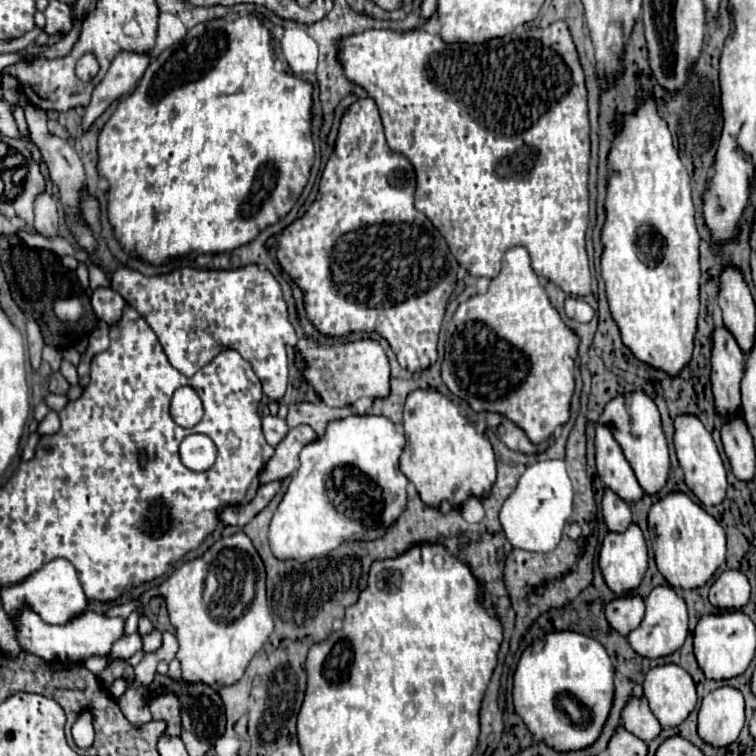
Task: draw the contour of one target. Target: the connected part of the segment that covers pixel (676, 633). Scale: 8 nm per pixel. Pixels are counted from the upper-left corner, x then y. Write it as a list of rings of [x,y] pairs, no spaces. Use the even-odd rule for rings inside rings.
[[[656,586],[650,596],[644,600],[646,616],[636,630],[628,634],[628,642],[632,650],[646,658],[660,658],[676,652],[688,634],[688,612],[684,600],[670,586]]]

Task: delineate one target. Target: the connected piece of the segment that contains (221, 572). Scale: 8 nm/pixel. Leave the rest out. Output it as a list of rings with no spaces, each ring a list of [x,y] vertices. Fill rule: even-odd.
[[[236,532],[216,540],[202,556],[184,562],[160,586],[145,591],[130,604],[111,606],[105,614],[127,617],[154,596],[162,596],[180,642],[176,658],[182,664],[182,678],[186,682],[218,686],[234,684],[242,678],[250,658],[262,648],[274,628],[264,578],[264,564],[250,538],[244,532]]]

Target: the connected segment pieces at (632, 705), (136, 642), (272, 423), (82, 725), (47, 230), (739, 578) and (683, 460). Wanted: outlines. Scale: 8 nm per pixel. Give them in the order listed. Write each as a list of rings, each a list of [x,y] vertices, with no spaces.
[[[632,696],[622,708],[622,726],[644,742],[650,742],[662,730],[658,720],[650,712],[646,698],[636,698],[636,696]]]
[[[122,634],[114,644],[112,644],[112,654],[110,658],[130,658],[138,650],[142,650],[142,638],[140,634]]]
[[[264,416],[262,418],[262,428],[264,428],[264,436],[266,436],[266,442],[270,446],[276,446],[288,432],[288,426],[282,418],[278,416]]]
[[[84,706],[80,712],[78,712],[78,718],[76,722],[72,724],[72,738],[76,742],[78,748],[90,748],[92,744],[92,738],[94,738],[94,716],[92,716],[92,710],[88,706]]]
[[[40,192],[36,196],[34,228],[46,238],[56,238],[58,236],[58,208],[56,208],[54,198],[48,192]]]
[[[726,570],[710,588],[710,602],[722,610],[740,610],[750,600],[750,582],[740,570]]]
[[[678,416],[674,422],[674,446],[678,462],[684,470],[684,482],[704,506],[718,506],[726,498],[726,470],[712,434],[702,426],[696,416]]]

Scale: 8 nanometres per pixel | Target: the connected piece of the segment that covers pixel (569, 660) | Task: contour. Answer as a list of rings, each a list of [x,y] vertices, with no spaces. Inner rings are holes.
[[[550,632],[544,638],[536,640],[532,646],[524,650],[520,656],[518,668],[514,672],[514,690],[512,690],[512,700],[516,714],[524,720],[528,730],[536,740],[544,740],[548,746],[554,750],[566,752],[566,750],[580,750],[596,742],[600,736],[600,730],[608,718],[610,706],[612,706],[612,694],[614,694],[614,672],[612,672],[612,662],[608,652],[600,642],[594,638],[588,638],[578,632]],[[564,702],[574,702],[578,706],[578,718],[570,716],[566,710]]]

